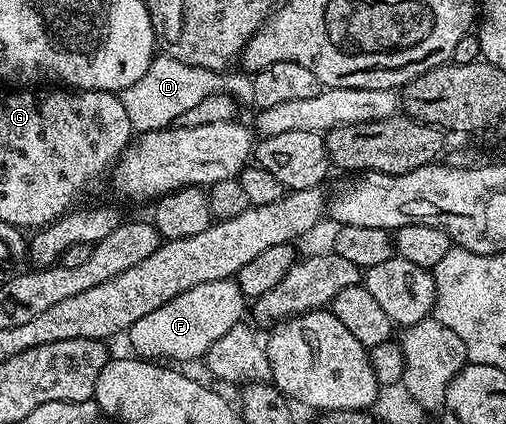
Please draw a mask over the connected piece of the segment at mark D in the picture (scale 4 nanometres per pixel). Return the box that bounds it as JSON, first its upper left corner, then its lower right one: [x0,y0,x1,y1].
[119,56,254,134]

